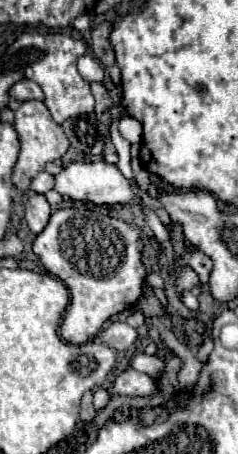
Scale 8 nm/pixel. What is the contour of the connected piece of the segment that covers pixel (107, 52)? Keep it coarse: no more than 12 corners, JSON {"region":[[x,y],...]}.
{"region":[[108,21],[92,29],[92,49],[100,63],[120,85],[122,77],[110,47]]}

